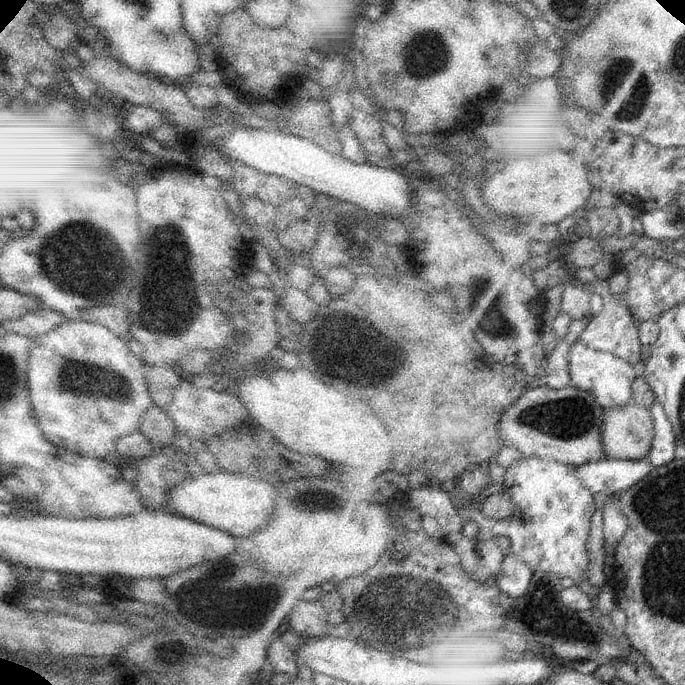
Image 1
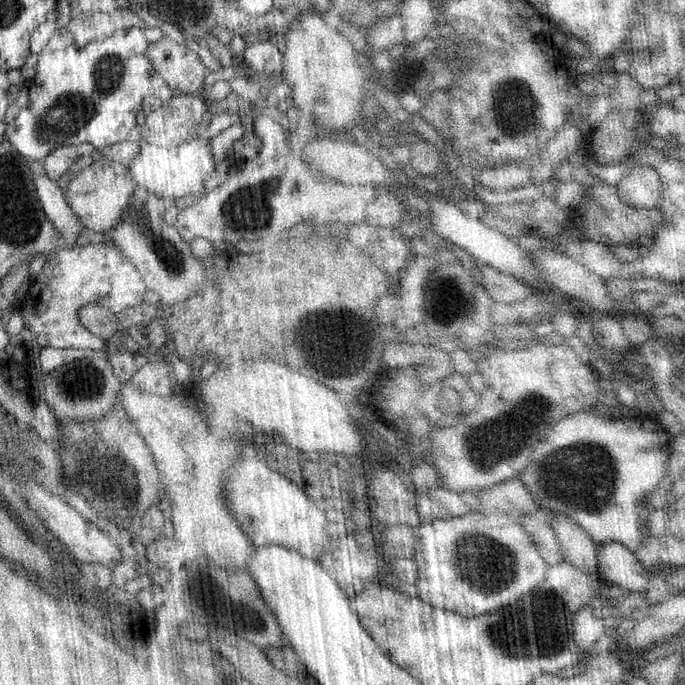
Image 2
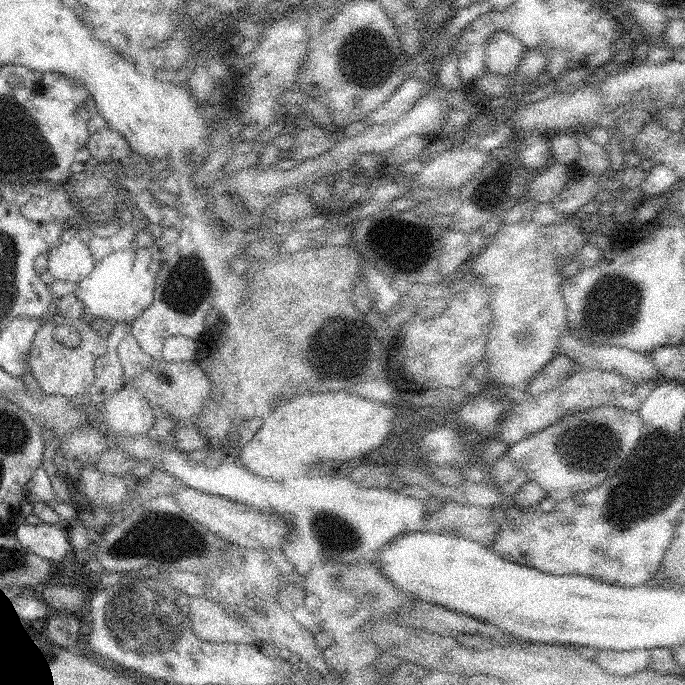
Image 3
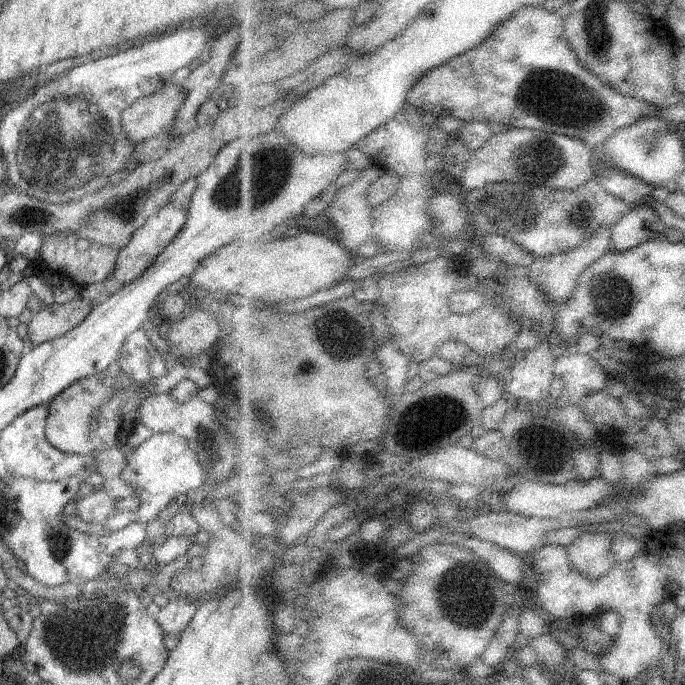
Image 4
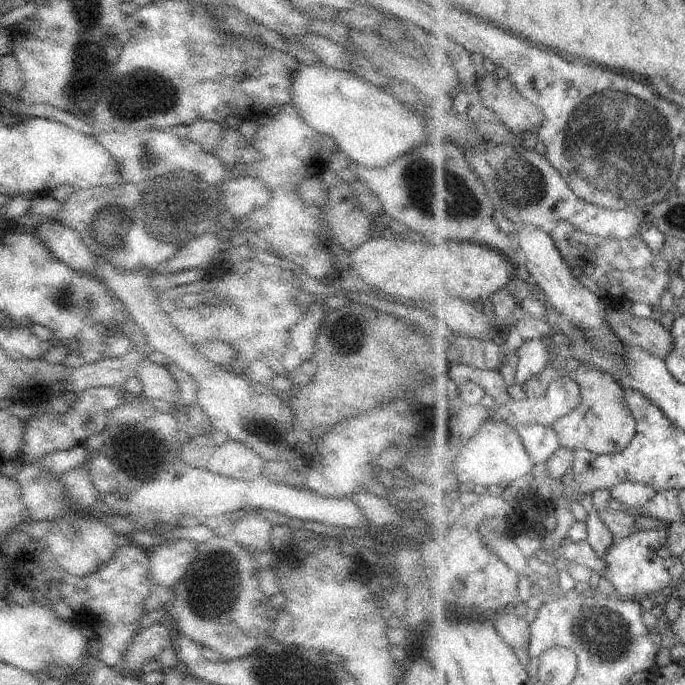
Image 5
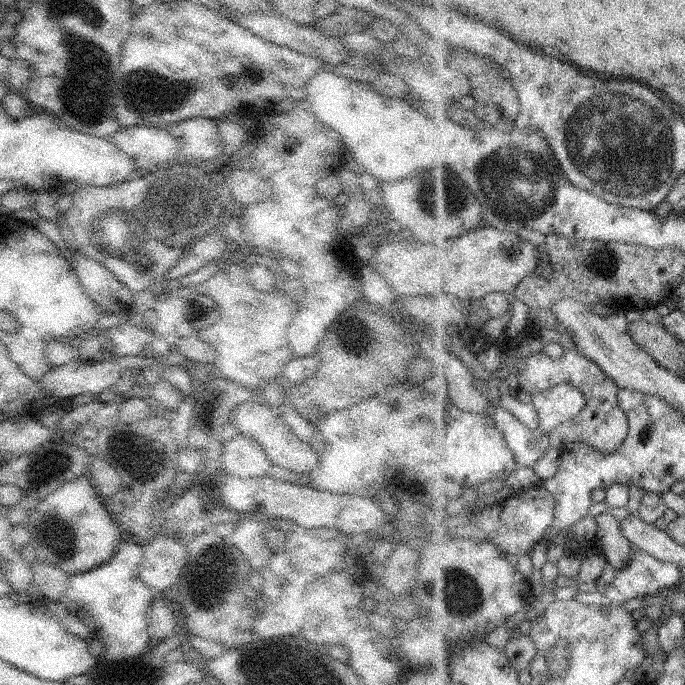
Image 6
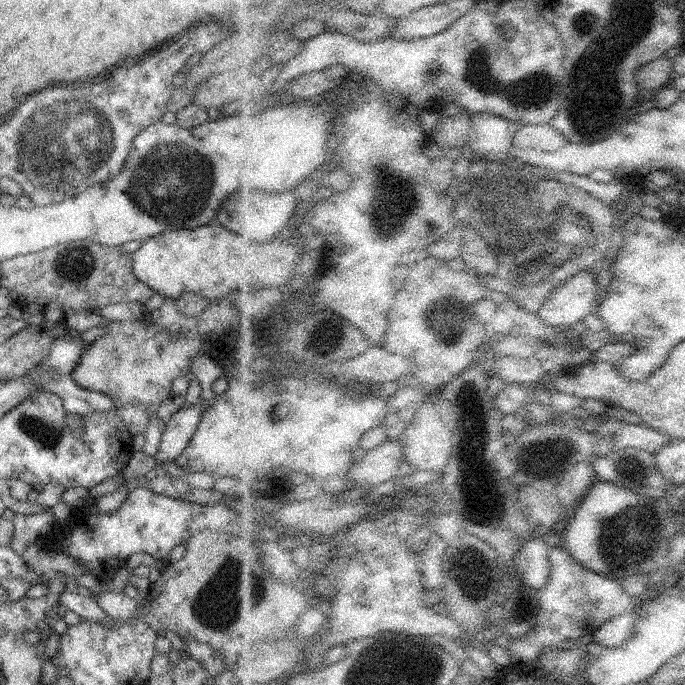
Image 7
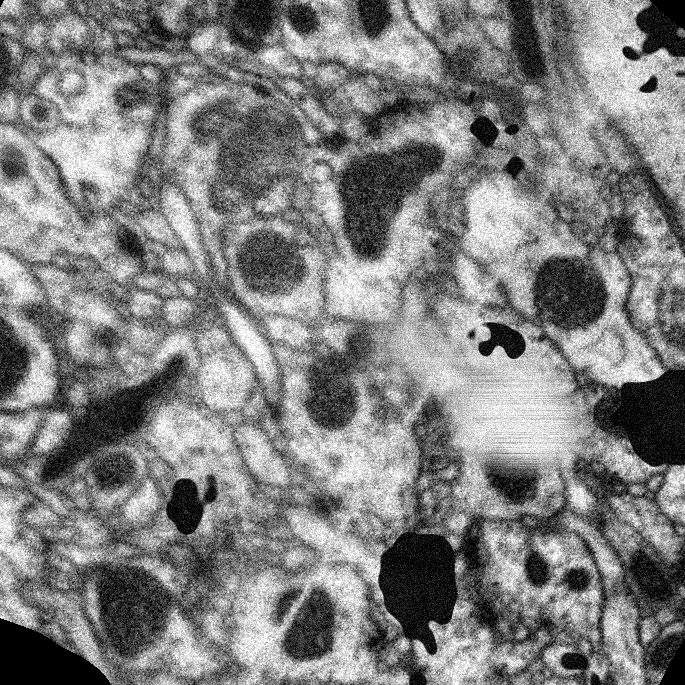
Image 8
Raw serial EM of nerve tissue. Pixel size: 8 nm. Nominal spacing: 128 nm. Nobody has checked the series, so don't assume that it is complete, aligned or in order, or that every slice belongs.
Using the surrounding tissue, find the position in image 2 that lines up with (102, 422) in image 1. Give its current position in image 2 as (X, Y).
(439, 576)

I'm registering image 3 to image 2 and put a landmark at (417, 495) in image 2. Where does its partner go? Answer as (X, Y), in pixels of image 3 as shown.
(490, 425)

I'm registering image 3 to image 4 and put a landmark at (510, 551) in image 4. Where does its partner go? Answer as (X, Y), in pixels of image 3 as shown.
(434, 90)

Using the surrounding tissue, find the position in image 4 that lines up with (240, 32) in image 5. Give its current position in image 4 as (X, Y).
(444, 32)

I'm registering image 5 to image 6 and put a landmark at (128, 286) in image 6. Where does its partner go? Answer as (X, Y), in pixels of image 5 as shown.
(128, 286)

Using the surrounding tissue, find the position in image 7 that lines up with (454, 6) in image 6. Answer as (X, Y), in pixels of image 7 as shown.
(230, 6)

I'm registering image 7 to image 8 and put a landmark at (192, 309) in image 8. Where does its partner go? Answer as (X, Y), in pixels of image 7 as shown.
(488, 392)

